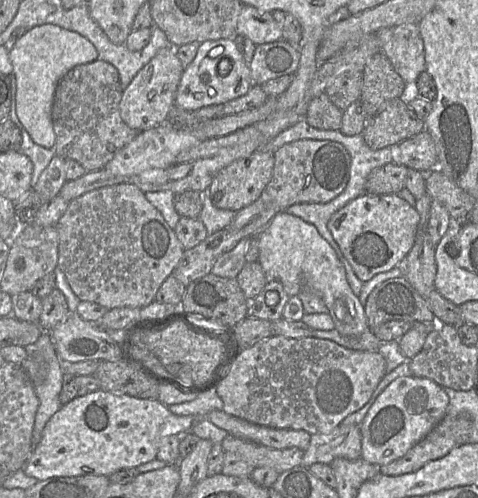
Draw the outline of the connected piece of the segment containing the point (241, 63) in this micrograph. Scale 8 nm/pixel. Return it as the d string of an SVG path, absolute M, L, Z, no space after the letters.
M232 38L204 41L199 44L194 60L183 69L175 96L175 107L196 111L244 96L253 86L250 66Z

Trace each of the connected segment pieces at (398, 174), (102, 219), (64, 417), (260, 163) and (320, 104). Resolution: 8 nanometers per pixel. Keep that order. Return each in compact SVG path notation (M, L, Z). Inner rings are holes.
M395 162L375 168L368 175L365 194L398 194L406 187L408 168Z
M132 184L101 187L73 199L56 228L57 266L65 275L72 291L81 301L95 302L108 309L142 308L152 303L161 284L174 273L184 251L161 213L146 199L145 193Z
M103 390L77 396L50 418L42 432L40 442L22 470L38 481L53 477L73 477L86 474L110 476L127 468L135 468L156 459L160 441L165 436L183 436L195 424L194 416L175 415L157 399L140 399L128 395L113 394Z
M259 150L248 157L234 160L220 170L213 178L207 190L212 204L216 208L233 210L235 212L250 205L263 194L267 184L271 180L273 166L273 152L267 150Z
M323 93L310 101L304 119L319 130L340 130L342 111Z

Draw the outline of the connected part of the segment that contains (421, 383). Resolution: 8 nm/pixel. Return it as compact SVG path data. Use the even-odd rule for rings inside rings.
M397 377L379 394L360 425L361 458L376 466L401 458L448 414L448 406L447 393L433 380Z

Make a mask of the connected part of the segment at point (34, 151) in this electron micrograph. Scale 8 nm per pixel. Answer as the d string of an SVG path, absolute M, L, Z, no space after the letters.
M14 98L11 103L9 119L17 126L21 133L22 143L19 151L26 155L33 164L31 188L34 189L42 171L48 166L51 159L54 157L55 151L54 149L44 148L33 142L16 114Z

